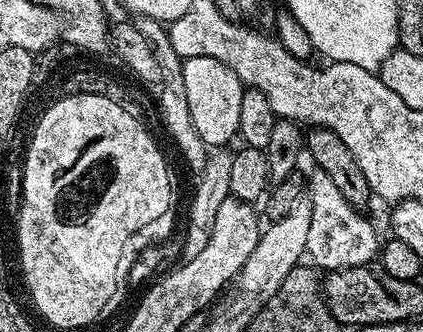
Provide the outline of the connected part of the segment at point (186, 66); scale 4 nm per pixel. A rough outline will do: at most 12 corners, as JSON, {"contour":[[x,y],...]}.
{"contour":[[223,61],[181,71],[191,121],[209,149],[238,138],[246,90]]}

